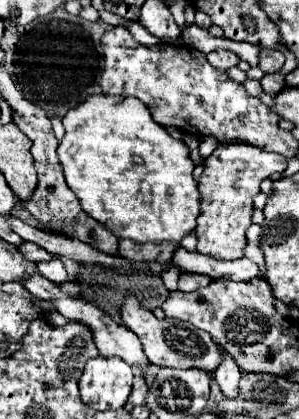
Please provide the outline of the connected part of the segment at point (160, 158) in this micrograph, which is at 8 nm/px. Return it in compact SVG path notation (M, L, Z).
M94 94L76 108L68 110L62 124L66 134L60 140L58 156L66 184L78 196L84 212L88 212L94 220L100 220L100 224L104 224L114 236L130 238L138 244L178 244L196 228L196 218L200 214L200 190L192 176L194 162L190 160L190 150L182 140L172 138L164 126L156 124L140 100Z

